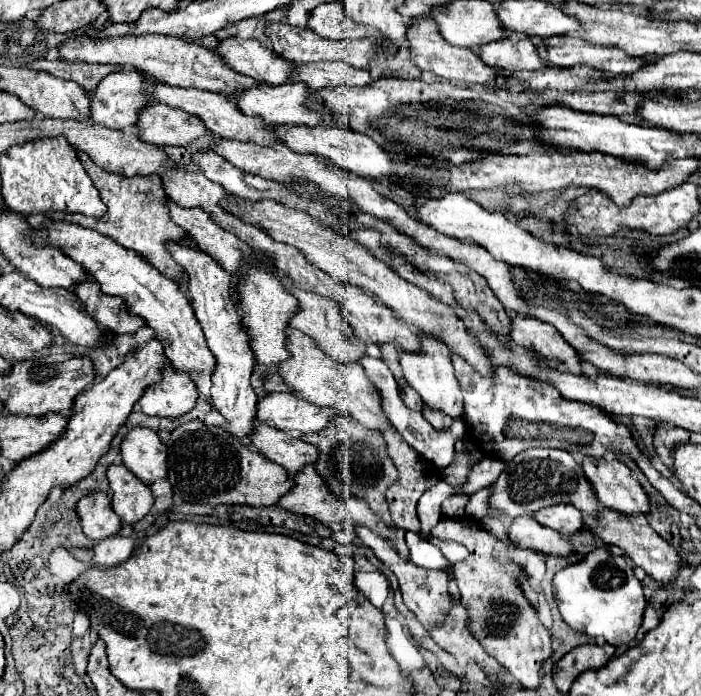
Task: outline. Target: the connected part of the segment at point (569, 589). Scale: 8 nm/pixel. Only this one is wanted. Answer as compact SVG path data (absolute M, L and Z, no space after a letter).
M595 549L581 563L575 563L575 565L559 571L553 579L553 587L555 587L555 599L559 605L561 617L569 627L573 627L575 631L585 633L593 639L607 641L613 647L633 645L633 641L637 639L637 631L641 627L641 621L643 621L643 611L647 607L647 599L643 595L641 583L637 581L635 573L633 573L633 567L627 563L627 559L617 559L605 549Z

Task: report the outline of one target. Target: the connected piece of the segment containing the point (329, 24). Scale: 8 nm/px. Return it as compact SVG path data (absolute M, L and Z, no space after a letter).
M333 1L333 3L321 3L317 5L307 19L307 27L311 31L315 31L317 35L325 37L325 39L359 39L359 37L377 37L377 33L373 31L373 27L365 27L365 25L357 25L353 21L349 21L349 17L345 15L345 9L341 7L341 1Z

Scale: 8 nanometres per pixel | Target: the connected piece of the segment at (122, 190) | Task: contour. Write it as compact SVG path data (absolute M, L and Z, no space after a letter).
M83 151L79 153L79 159L81 159L87 175L95 183L101 201L107 205L107 213L99 219L85 217L81 213L63 213L61 219L69 221L69 223L77 223L81 227L95 229L101 235L111 237L121 247L135 251L137 255L143 255L143 259L147 259L153 267L157 267L157 271L161 275L165 275L169 279L185 281L185 275L181 275L177 263L173 263L173 257L169 255L169 251L165 251L165 239L189 239L189 235L185 235L181 231L181 227L177 227L169 219L169 211L165 211L165 203L161 203L161 199L165 199L165 189L161 187L159 175L125 177L119 173L109 173L109 171L101 169L99 165L95 165L89 159L89 155L85 155Z

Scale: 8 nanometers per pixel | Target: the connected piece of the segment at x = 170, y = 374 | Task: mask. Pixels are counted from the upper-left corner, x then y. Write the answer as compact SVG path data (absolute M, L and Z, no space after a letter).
M167 367L163 381L147 387L145 395L137 403L145 415L177 419L195 407L197 397L193 379Z

